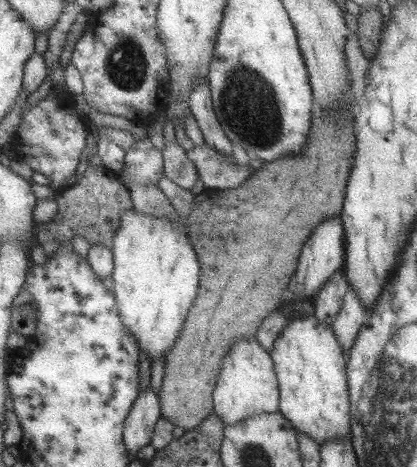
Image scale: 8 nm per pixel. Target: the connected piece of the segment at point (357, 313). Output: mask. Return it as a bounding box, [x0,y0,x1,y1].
[330,286,369,356]

